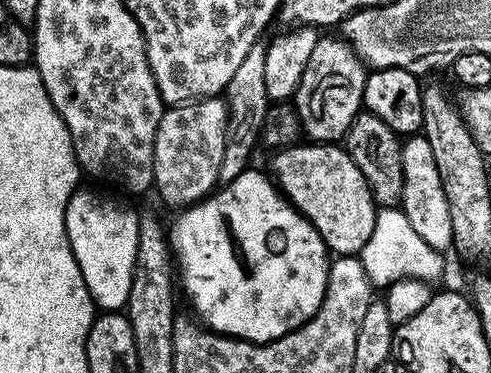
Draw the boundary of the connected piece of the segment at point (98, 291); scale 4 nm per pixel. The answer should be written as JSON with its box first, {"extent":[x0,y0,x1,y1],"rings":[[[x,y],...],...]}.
{"extent":[65,187,140,311],"rings":[[[82,187],[72,191],[65,209],[69,245],[81,269],[81,277],[85,277],[85,289],[89,289],[96,308],[123,311],[127,305],[129,289],[133,285],[140,212],[126,207],[121,200],[103,191]]]}

